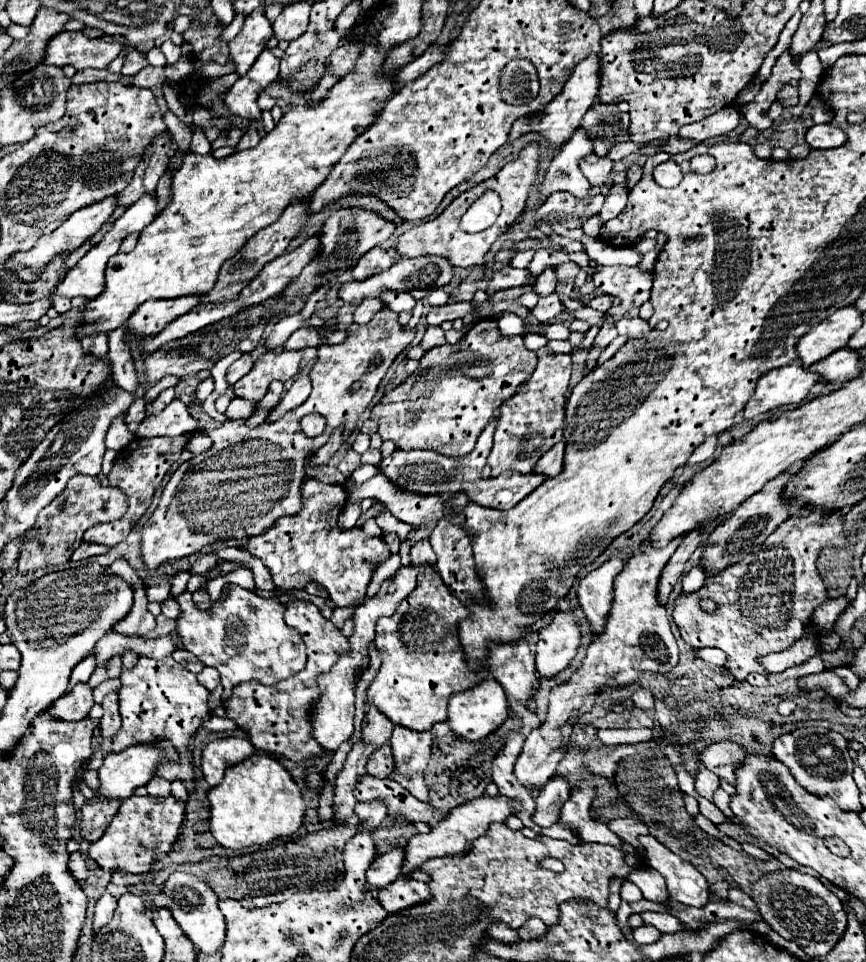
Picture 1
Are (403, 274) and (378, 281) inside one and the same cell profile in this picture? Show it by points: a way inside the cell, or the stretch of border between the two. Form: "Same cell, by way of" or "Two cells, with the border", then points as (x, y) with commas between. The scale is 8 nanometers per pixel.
Same cell, by way of (391, 279)

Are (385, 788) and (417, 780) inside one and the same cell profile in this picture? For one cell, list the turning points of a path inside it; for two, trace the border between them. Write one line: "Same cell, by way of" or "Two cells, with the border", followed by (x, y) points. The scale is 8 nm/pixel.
Two cells, with the border (395, 777), (404, 787), (404, 790), (411, 793), (413, 797), (416, 797), (423, 803), (429, 802)

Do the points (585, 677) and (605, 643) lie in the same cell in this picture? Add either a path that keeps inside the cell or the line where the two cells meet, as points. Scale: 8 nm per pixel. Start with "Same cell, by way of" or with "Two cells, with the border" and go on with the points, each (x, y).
Same cell, by way of (592, 658)

